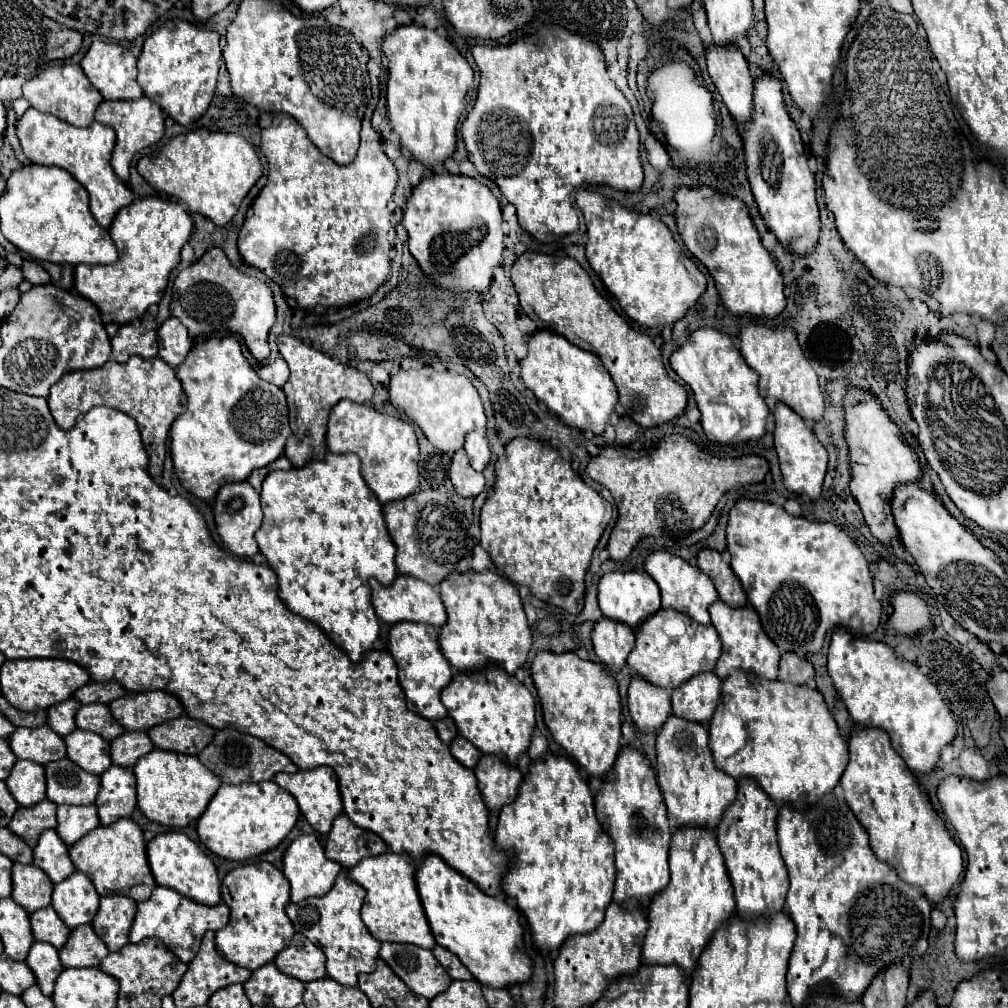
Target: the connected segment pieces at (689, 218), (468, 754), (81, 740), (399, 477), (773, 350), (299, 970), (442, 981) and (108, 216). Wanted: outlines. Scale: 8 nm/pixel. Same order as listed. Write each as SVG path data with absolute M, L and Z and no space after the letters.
M680 187L674 195L678 209L676 209L676 223L678 223L678 231L680 237L684 239L684 245L690 249L690 253L706 265L706 269L710 271L710 275L716 281L716 289L720 293L722 305L732 313L732 315L750 315L756 319L774 319L776 315L780 315L786 307L786 297L784 297L784 283L782 283L782 275L778 271L778 267L772 261L772 255L762 247L760 243L760 235L748 215L746 205L736 199L736 197L728 197L728 195L720 195L718 191L710 189L710 187L696 187L696 189L688 189L688 187Z
M458 735L452 743L450 743L450 751L452 751L452 755L464 765L464 767L468 767L468 769L474 769L476 767L476 763L478 763L478 759L480 759L480 751L468 741L468 739L464 739L462 735Z
M74 729L70 735L64 737L66 741L66 757L74 761L88 773L102 775L112 761L110 761L110 743L92 731Z
M340 401L330 413L326 443L328 451L336 455L356 453L360 457L362 477L382 505L414 495L420 487L416 433L414 427L400 417L378 413L352 401Z
M750 323L742 327L740 331L740 353L746 359L748 367L752 367L760 381L758 381L758 391L762 397L786 403L792 407L796 415L802 419L816 423L824 415L824 395L818 385L816 371L810 367L808 359L802 355L802 349L798 345L798 339L790 327L764 327Z
M296 933L292 937L290 945L284 947L276 955L274 965L282 973L308 983L314 979L322 979L326 975L324 961L326 961L326 957L324 957L322 949L316 947L312 941L308 941L304 935Z
M382 943L380 959L416 993L426 999L436 997L450 985L450 975L440 967L432 951L402 945L402 943Z
M30 107L18 119L16 131L18 131L22 151L32 163L48 165L48 167L56 165L60 169L66 169L88 191L90 211L100 227L108 229L114 215L122 207L126 207L128 203L134 201L132 191L128 187L124 187L124 183L114 175L114 171L110 167L110 155L112 155L112 149L116 143L116 133L112 131L112 127L94 121L92 125L80 129L80 127L74 127L74 125L54 117L52 113L40 113L38 109Z

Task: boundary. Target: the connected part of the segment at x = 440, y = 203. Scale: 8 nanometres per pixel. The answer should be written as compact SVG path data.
M432 175L414 187L402 219L408 231L410 253L422 273L440 289L452 293L488 291L494 269L504 265L502 211L494 193L472 177Z

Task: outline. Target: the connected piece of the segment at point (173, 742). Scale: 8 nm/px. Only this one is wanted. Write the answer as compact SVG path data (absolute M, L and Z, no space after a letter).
M180 715L178 719L148 729L148 737L156 749L198 755L212 741L214 729L188 715Z

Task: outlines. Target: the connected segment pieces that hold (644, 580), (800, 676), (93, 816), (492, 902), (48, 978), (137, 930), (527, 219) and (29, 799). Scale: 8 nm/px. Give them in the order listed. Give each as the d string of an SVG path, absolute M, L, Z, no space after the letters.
M614 571L614 573L602 575L598 583L598 601L600 601L600 611L606 619L612 619L636 629L642 621L650 619L660 609L660 591L648 573Z
M782 653L778 681L790 681L794 685L806 685L814 679L814 669L806 659L800 659L796 653Z
M58 805L56 811L58 817L58 825L56 825L56 833L60 835L60 839L70 847L74 845L80 837L84 837L88 831L96 829L100 825L98 821L98 813L94 805L88 807L76 807L76 805Z
M428 855L420 861L416 885L436 943L450 949L482 985L508 987L530 979L532 963L524 953L524 931L514 907L504 899L486 895L470 879L448 867L438 855Z
M36 941L30 947L30 953L26 957L26 965L36 975L36 983L40 987L40 991L50 997L52 989L54 989L54 981L62 971L62 965L60 965L60 959L58 959L58 951L48 943Z
M156 887L150 895L150 899L138 903L138 911L134 917L134 923L130 927L130 943L140 943L142 939L158 939L164 943L168 951L178 955L180 961L190 963L194 955L198 953L200 941L206 931L218 931L222 929L230 919L230 909L224 903L218 903L214 907L196 903L188 897L182 897L180 893L168 889L168 887Z
M545 25L535 34L525 35L520 43L506 47L476 45L472 55L480 69L480 89L476 105L462 125L462 137L470 153L468 159L480 175L500 187L502 195L516 207L520 227L534 239L560 239L578 231L572 193L584 183L606 183L626 193L636 193L642 187L640 137L634 113L626 97L608 77L598 45L558 25Z
M16 761L6 785L18 805L32 807L46 799L44 767L36 765L34 761Z

